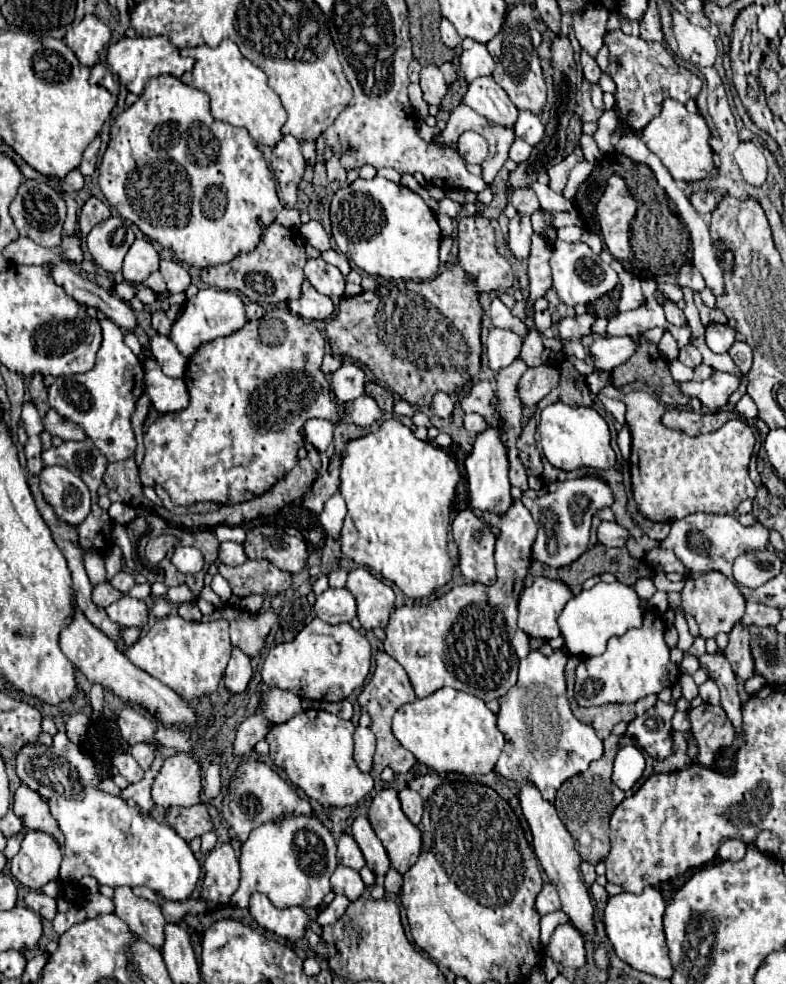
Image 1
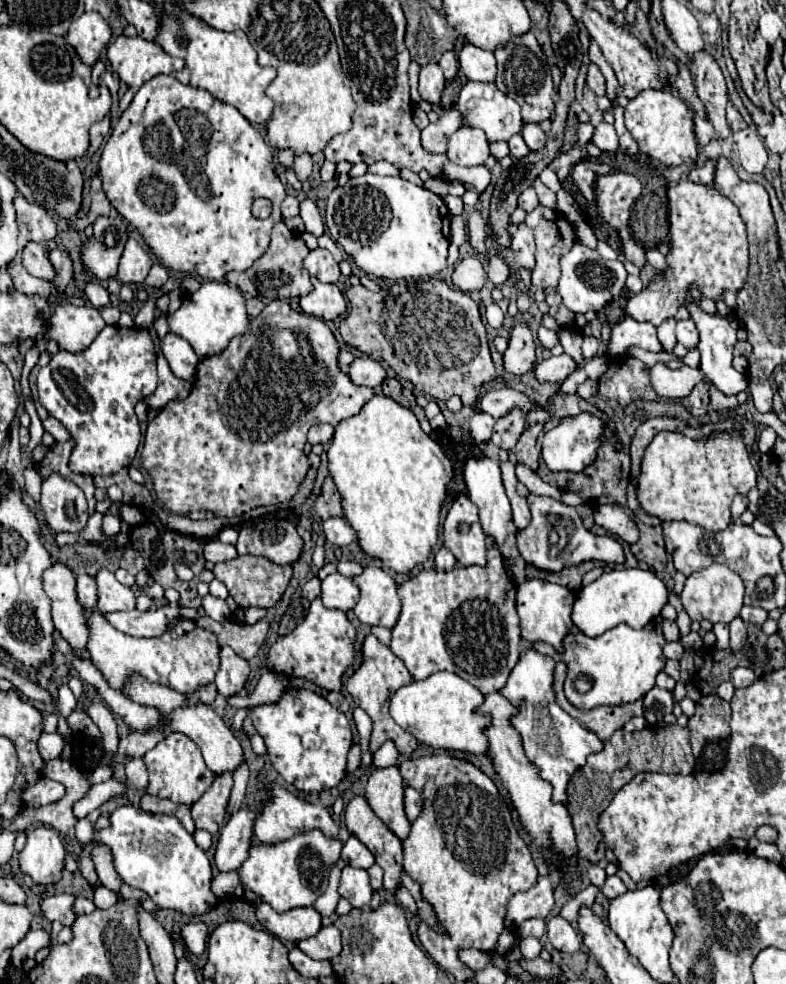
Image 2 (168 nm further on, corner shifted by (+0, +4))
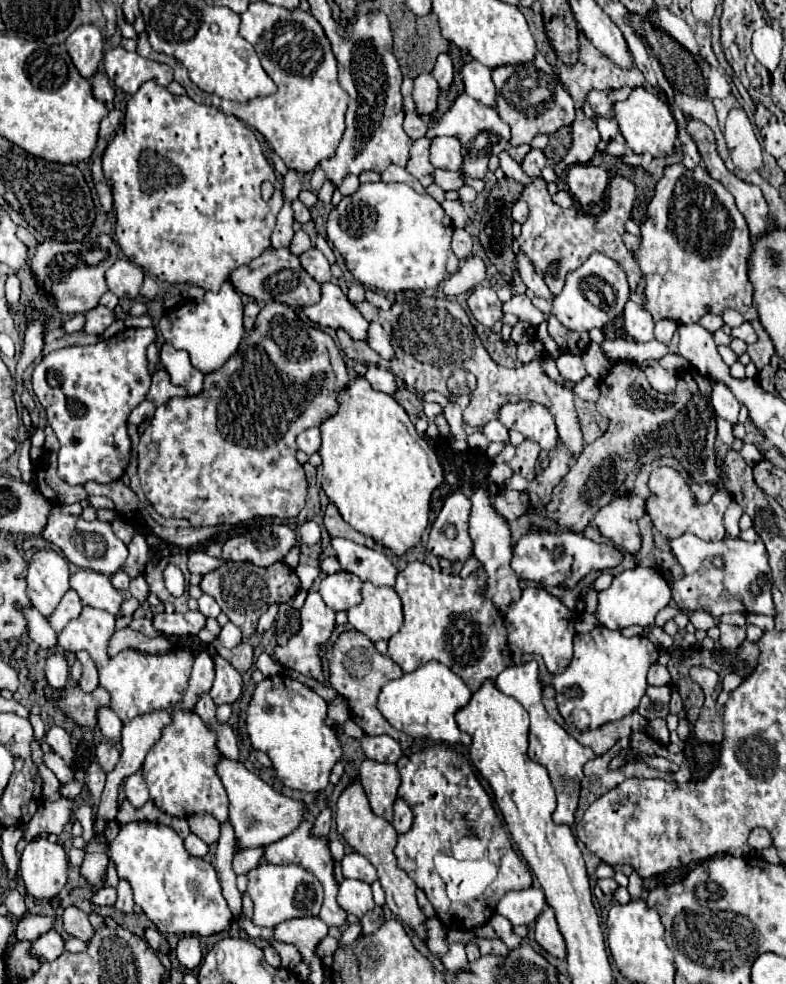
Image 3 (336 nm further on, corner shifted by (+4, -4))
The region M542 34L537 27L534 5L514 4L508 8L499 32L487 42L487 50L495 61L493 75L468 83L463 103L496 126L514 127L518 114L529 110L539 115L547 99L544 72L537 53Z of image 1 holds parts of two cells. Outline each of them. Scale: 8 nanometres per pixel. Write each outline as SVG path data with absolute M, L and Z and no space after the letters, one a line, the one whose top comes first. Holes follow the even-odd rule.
M514 4L508 8L499 32L487 42L487 50L495 61L493 78L505 92L515 107L529 110L539 115L547 99L544 72L537 53L542 42L542 34L537 27L537 14L534 5Z
M492 75L468 83L463 103L496 126L514 127L520 112Z

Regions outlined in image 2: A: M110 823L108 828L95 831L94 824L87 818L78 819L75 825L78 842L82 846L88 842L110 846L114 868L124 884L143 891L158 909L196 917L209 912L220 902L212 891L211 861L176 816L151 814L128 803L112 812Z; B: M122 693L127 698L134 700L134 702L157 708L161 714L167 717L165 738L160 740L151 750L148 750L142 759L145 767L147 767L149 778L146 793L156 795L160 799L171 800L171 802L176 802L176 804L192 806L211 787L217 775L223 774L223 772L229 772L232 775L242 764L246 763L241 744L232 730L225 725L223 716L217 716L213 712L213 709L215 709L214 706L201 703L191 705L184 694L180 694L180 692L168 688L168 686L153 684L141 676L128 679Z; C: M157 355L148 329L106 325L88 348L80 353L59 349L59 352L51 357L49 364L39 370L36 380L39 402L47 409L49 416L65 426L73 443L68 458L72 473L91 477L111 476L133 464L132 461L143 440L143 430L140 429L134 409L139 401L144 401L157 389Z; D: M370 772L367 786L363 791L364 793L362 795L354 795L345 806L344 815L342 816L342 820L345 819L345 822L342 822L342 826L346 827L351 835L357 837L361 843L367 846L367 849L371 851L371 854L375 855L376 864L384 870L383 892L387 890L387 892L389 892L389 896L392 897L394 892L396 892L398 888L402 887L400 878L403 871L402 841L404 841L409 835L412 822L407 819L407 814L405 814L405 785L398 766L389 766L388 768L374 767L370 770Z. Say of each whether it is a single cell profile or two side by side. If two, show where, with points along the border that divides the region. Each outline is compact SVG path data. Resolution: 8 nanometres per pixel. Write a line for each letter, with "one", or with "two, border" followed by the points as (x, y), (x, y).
A: one
B: two, border (166, 733), (171, 731), (184, 733), (197, 746), (203, 761), (217, 774)
C: one
D: two, border (363, 794), (372, 811), (402, 840)

